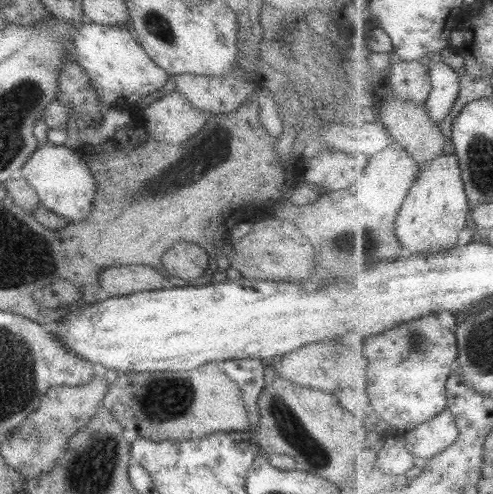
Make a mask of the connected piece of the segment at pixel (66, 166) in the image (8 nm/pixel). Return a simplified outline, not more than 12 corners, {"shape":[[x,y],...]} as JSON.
{"shape":[[44,143],[16,175],[43,207],[81,221],[95,183],[77,150]]}

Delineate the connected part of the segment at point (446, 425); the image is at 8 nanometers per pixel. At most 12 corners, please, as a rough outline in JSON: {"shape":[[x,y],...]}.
{"shape":[[448,408],[404,433],[415,457],[432,459],[460,435]]}

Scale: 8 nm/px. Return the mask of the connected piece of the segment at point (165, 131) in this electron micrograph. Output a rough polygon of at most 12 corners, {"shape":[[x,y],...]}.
{"shape":[[175,90],[144,107],[150,140],[181,145],[207,117]]}

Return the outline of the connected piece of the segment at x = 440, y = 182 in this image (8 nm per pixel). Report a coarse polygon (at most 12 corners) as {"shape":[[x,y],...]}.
{"shape":[[456,154],[420,167],[397,218],[413,254],[457,247],[472,208]]}

